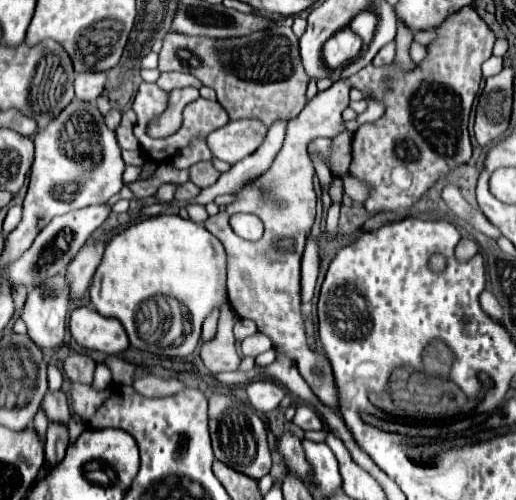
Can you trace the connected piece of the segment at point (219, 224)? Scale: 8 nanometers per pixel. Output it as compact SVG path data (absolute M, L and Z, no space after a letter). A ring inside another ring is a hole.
M346 80L334 82L328 90L318 92L304 110L288 122L286 140L278 152L274 164L254 184L238 194L238 200L228 204L224 214L212 216L204 222L206 230L214 234L228 254L228 300L240 318L256 322L258 330L264 332L276 352L288 354L302 378L308 382L318 400L338 410L338 390L334 384L332 368L324 352L312 352L306 344L306 328L300 300L300 258L304 252L306 234L314 224L316 214L316 192L314 192L314 164L306 154L306 146L320 136L334 138L346 130L342 112L348 106L350 86ZM238 212L256 214L264 224L264 236L258 242L246 242L230 228L230 216Z

